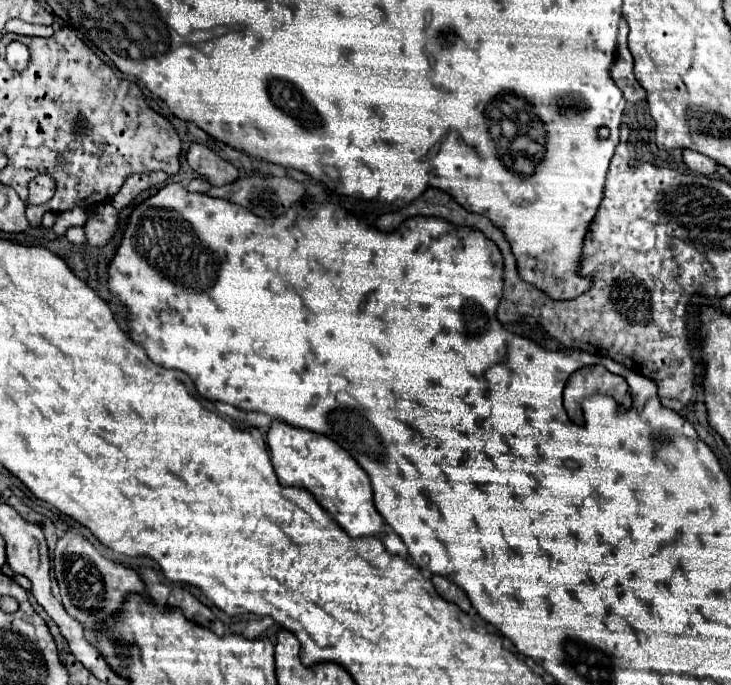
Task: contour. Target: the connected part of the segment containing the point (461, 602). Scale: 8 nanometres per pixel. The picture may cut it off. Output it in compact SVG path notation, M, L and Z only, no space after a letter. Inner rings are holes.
M433 575L433 585L435 585L435 589L437 589L437 593L445 599L445 601L449 601L449 603L455 603L457 607L461 607L463 611L469 611L471 609L471 603L469 603L469 599L467 599L467 595L465 595L465 591L463 589L459 589L455 583L451 583L451 581L447 581L445 577L441 577L441 575Z

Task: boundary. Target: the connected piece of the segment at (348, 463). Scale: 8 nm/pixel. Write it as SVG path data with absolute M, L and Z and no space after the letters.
M273 421L267 433L267 445L277 479L283 487L295 485L307 489L319 505L347 531L349 537L375 537L385 527L383 517L373 505L373 491L367 473L335 441L313 431L295 429L287 423Z

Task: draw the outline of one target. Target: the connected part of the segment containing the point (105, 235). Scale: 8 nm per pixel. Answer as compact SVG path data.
M99 203L95 211L87 213L87 223L83 225L87 243L105 245L117 229L117 209L111 203Z

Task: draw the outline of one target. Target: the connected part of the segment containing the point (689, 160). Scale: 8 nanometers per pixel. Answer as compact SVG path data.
M683 149L683 163L691 171L695 171L699 175L711 175L711 173L715 173L715 161L709 159L709 157L705 157L705 155L701 155L701 153L697 153L697 151L691 151L691 149Z

